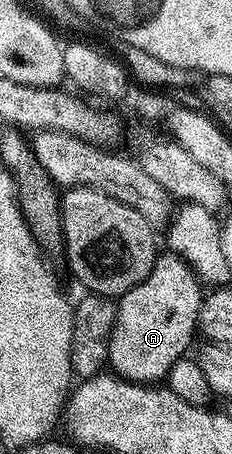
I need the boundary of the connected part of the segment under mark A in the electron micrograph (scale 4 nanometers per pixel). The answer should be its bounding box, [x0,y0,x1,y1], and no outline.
[107,252,204,385]

